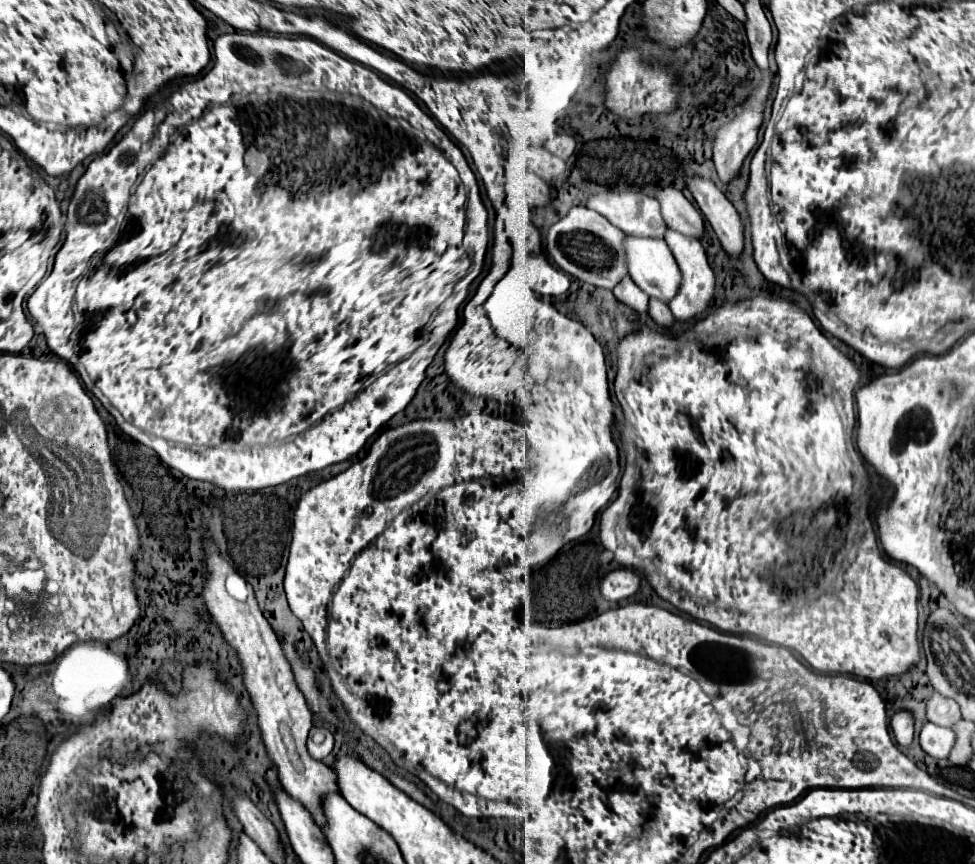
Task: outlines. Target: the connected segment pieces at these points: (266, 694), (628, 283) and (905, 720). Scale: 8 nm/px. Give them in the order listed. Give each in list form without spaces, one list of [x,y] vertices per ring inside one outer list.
[[[206,535],[206,549],[208,549],[208,557],[204,561],[204,567],[208,569],[208,579],[204,583],[206,607],[212,613],[214,621],[220,625],[226,641],[236,649],[242,661],[244,683],[258,713],[258,729],[264,737],[264,743],[268,747],[274,765],[278,767],[282,787],[290,795],[296,795],[296,799],[300,799],[300,803],[304,803],[304,807],[312,811],[312,819],[316,819],[318,827],[324,827],[324,815],[320,815],[318,805],[324,801],[324,795],[340,793],[340,789],[336,783],[336,773],[322,761],[312,759],[306,751],[306,737],[312,727],[312,713],[304,703],[304,695],[300,695],[296,681],[292,679],[292,669],[288,667],[284,653],[280,651],[280,643],[272,627],[258,609],[254,593],[248,593],[246,601],[234,599],[226,591],[226,577],[234,571],[232,565],[228,565],[220,557],[208,535]]]
[[[626,277],[622,279],[616,287],[614,287],[614,295],[620,303],[628,305],[630,309],[638,311],[638,313],[646,313],[648,311],[648,295],[644,295],[644,291],[640,291],[640,287],[636,287],[636,283]]]
[[[910,711],[894,713],[892,719],[890,719],[890,727],[894,731],[896,741],[902,747],[908,747],[912,743],[912,737],[914,737],[914,717],[912,717]]]

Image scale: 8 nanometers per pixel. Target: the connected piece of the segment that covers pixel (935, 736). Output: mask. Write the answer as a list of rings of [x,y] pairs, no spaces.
[[[926,723],[920,733],[922,749],[934,759],[948,759],[948,751],[952,751],[956,743],[956,733],[948,727]]]

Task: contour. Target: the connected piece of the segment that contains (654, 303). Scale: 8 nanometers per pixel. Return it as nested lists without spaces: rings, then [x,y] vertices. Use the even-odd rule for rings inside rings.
[[[650,299],[650,311],[648,313],[654,319],[654,323],[660,327],[672,327],[672,323],[674,323],[674,315],[668,309],[668,305],[658,301],[658,299]]]

